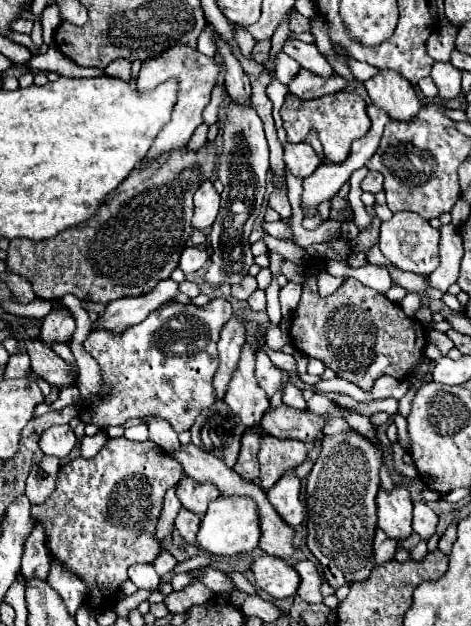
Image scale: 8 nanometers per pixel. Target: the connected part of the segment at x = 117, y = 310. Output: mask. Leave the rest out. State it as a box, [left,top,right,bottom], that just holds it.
[92,279,178,331]

